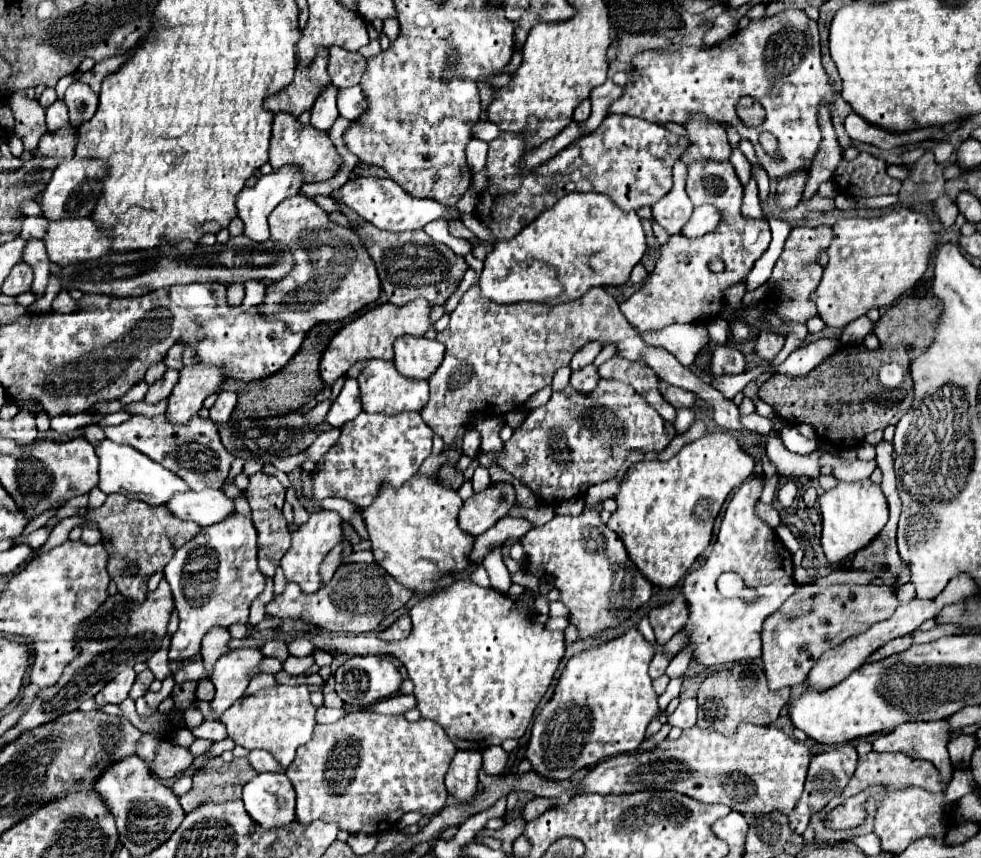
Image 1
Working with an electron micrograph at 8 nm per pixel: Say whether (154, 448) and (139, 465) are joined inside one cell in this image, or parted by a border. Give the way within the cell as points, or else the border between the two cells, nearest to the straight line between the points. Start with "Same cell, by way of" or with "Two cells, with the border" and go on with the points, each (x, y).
Two cells, with the border (110, 439), (117, 444), (131, 446), (131, 448), (148, 456), (153, 462), (161, 464), (169, 472), (173, 472), (173, 474), (177, 474), (181, 478)

